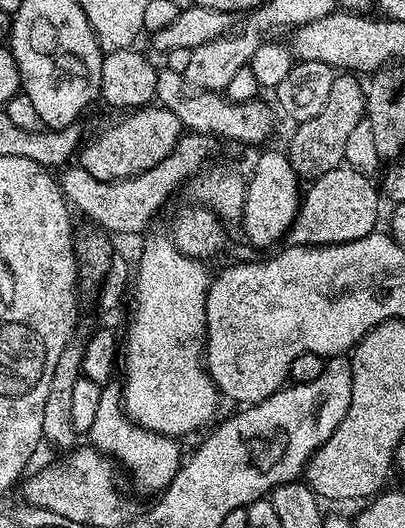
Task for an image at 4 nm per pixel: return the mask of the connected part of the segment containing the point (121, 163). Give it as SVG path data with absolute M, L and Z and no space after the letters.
M145 106L129 111L125 116L128 116L125 120L118 121L113 128L106 129L97 140L90 142L88 140L79 149L79 167L86 169L90 174L94 174L94 178L99 180L126 180L131 176L138 176L146 170L150 170L152 166L158 166L158 162L162 162L174 150L186 128L181 113L179 116L176 110L168 106Z

